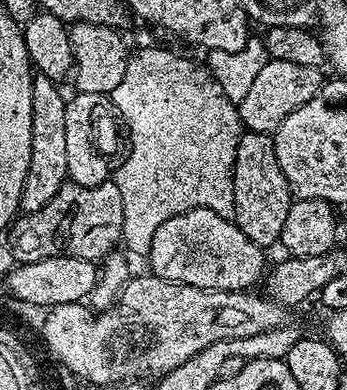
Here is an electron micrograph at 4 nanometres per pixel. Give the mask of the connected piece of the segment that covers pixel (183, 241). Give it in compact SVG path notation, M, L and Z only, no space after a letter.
M194 208L161 222L157 234L153 234L153 242L145 260L146 263L151 263L150 271L154 275L174 280L177 284L211 288L215 292L242 292L254 289L254 284L264 279L263 256L264 249L257 242L245 238L242 230L235 225L234 219L217 214L211 208Z

